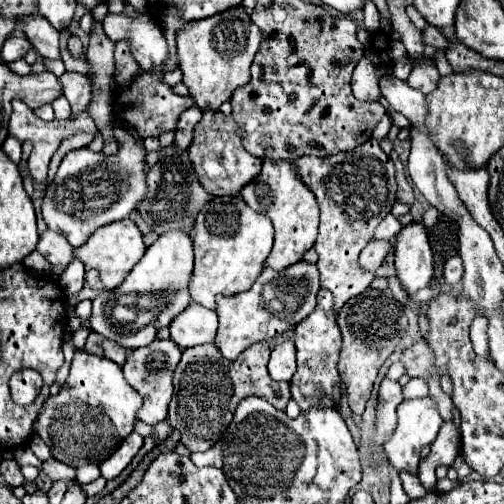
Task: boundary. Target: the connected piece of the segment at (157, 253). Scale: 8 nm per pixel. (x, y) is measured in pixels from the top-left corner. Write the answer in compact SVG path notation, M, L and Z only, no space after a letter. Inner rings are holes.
M169 230L151 244L145 256L135 264L125 282L113 292L103 292L93 300L91 330L125 346L141 348L155 340L157 328L169 326L189 304L189 282L193 274L193 240L183 230ZM137 318L145 318L145 326L137 326Z

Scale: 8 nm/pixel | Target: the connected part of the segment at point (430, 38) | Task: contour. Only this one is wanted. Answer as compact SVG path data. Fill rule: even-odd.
M431 24L425 26L425 30L423 30L423 40L425 40L425 44L435 46L435 48L441 48L441 50L445 50L445 48L449 46L447 38L445 38L435 26L431 26Z

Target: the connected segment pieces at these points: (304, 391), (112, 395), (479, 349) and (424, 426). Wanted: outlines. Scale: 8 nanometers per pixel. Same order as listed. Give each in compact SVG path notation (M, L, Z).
M321 290L317 296L315 310L295 326L295 348L297 348L297 372L291 380L291 394L299 408L305 412L311 406L337 406L335 392L339 392L339 372L337 360L341 350L341 334L335 322L333 296Z
M75 350L67 382L59 394L49 396L43 404L35 432L51 448L53 458L67 466L79 468L83 464L101 464L133 432L141 406L141 394L127 384L115 362L87 354L87 350Z
M482 316L476 317L470 325L470 338L474 352L492 362L489 352L487 352L487 336L485 336L485 326L487 319Z
M433 396L427 398L415 398L415 400L407 400L401 402L397 406L397 430L391 436L391 440L385 444L385 452L389 462L397 468L397 470L407 470L411 474L417 474L419 470L419 462L421 462L421 448L431 444L435 440L435 436L439 434L439 428L443 424L443 418L437 410L437 402Z

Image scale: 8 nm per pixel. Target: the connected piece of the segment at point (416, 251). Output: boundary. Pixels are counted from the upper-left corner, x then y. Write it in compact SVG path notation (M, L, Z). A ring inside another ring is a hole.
M409 224L401 228L395 242L395 268L397 278L407 292L413 296L433 280L433 254L423 224Z

